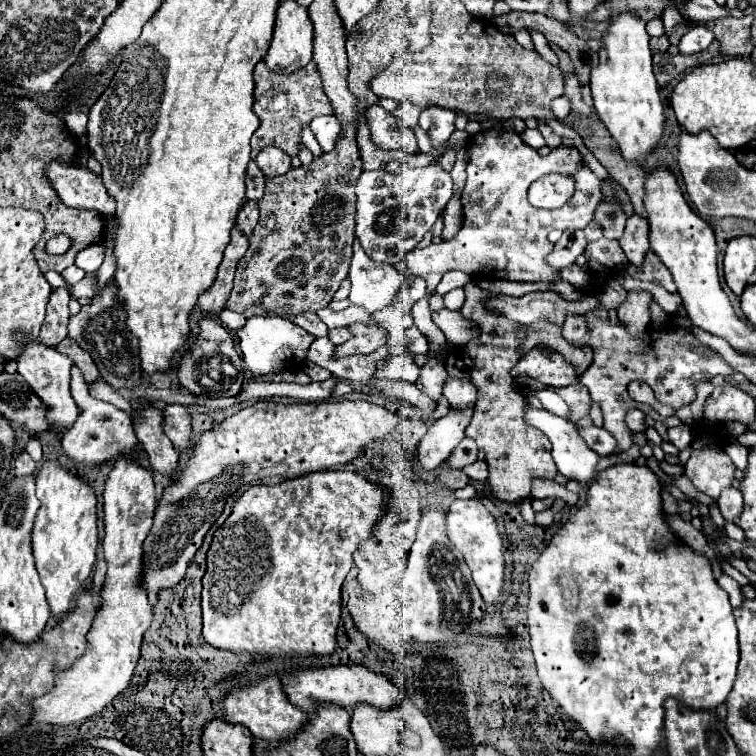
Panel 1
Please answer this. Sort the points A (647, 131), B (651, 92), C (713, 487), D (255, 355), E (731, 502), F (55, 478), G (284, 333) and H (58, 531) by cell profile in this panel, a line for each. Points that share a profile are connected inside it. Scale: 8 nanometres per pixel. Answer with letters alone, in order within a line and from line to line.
A B
C
D G
E
F H

